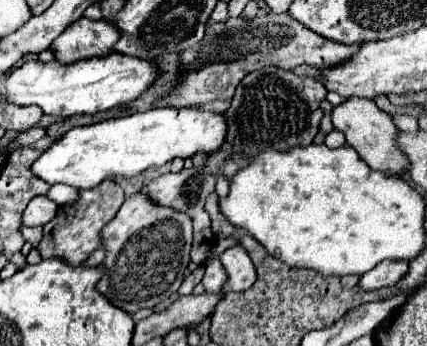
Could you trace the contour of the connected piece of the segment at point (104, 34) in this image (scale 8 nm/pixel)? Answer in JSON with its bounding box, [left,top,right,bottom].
[52,18,120,64]

